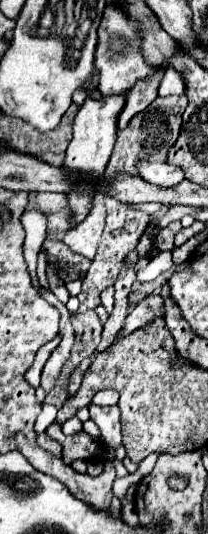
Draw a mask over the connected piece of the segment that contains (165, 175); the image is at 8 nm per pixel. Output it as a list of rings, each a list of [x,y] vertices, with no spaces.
[[[140,161],[138,171],[140,171],[144,181],[148,181],[152,185],[158,185],[158,187],[174,187],[174,185],[184,181],[182,169],[178,169],[176,165],[168,165],[168,163]]]

